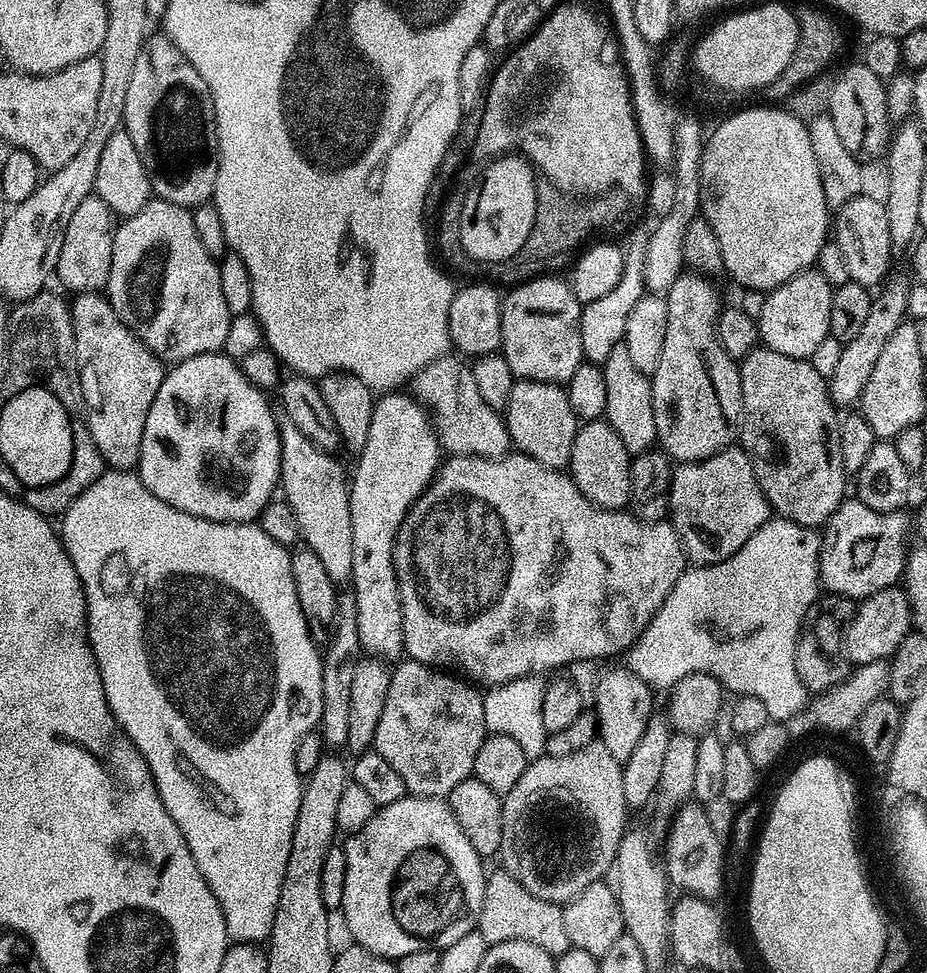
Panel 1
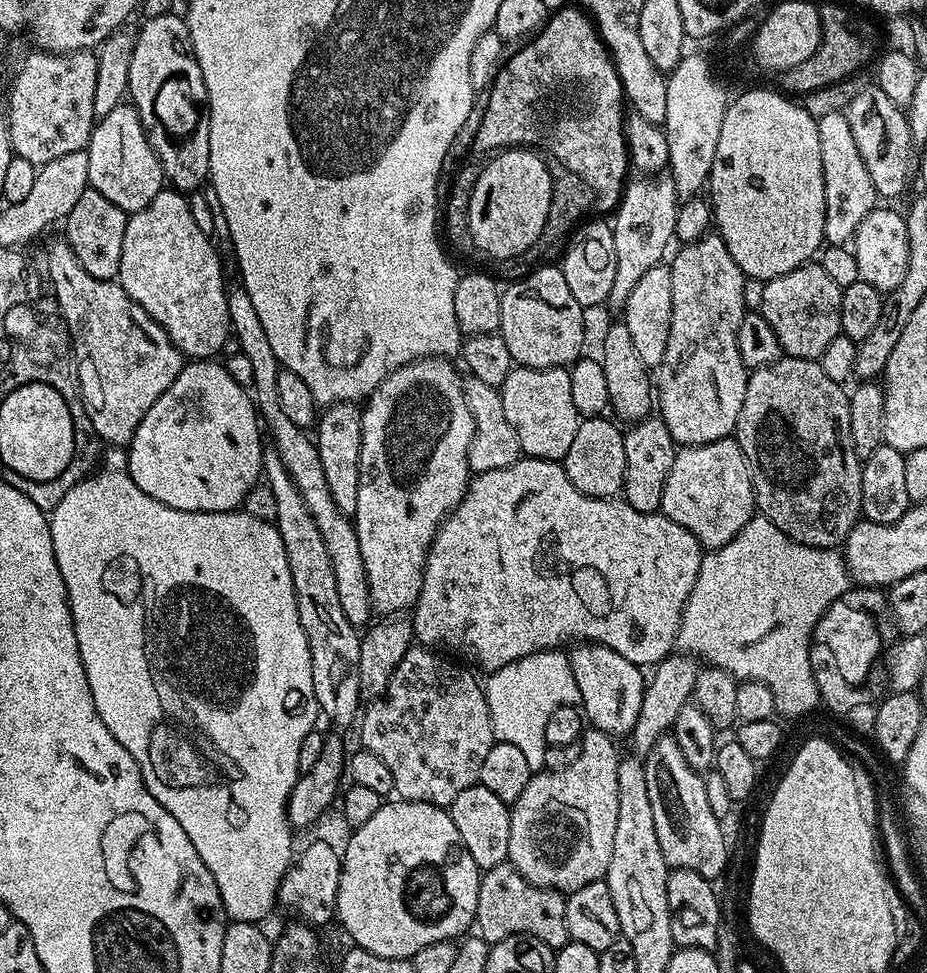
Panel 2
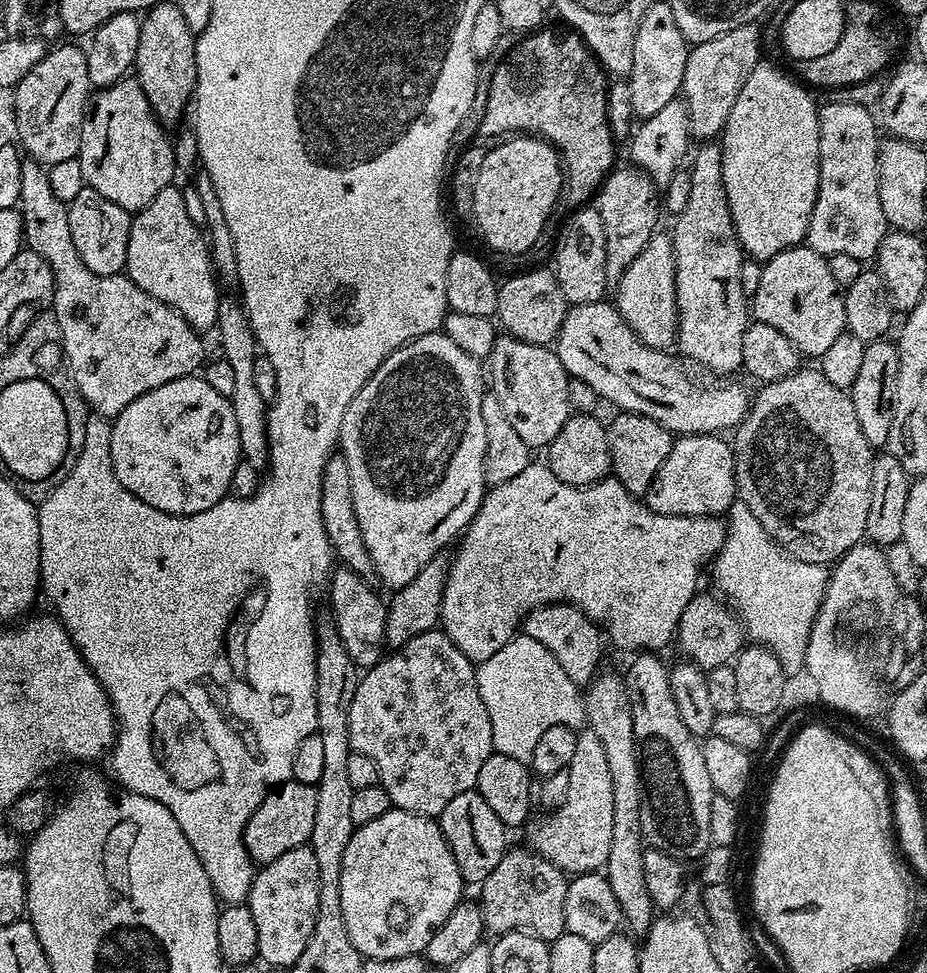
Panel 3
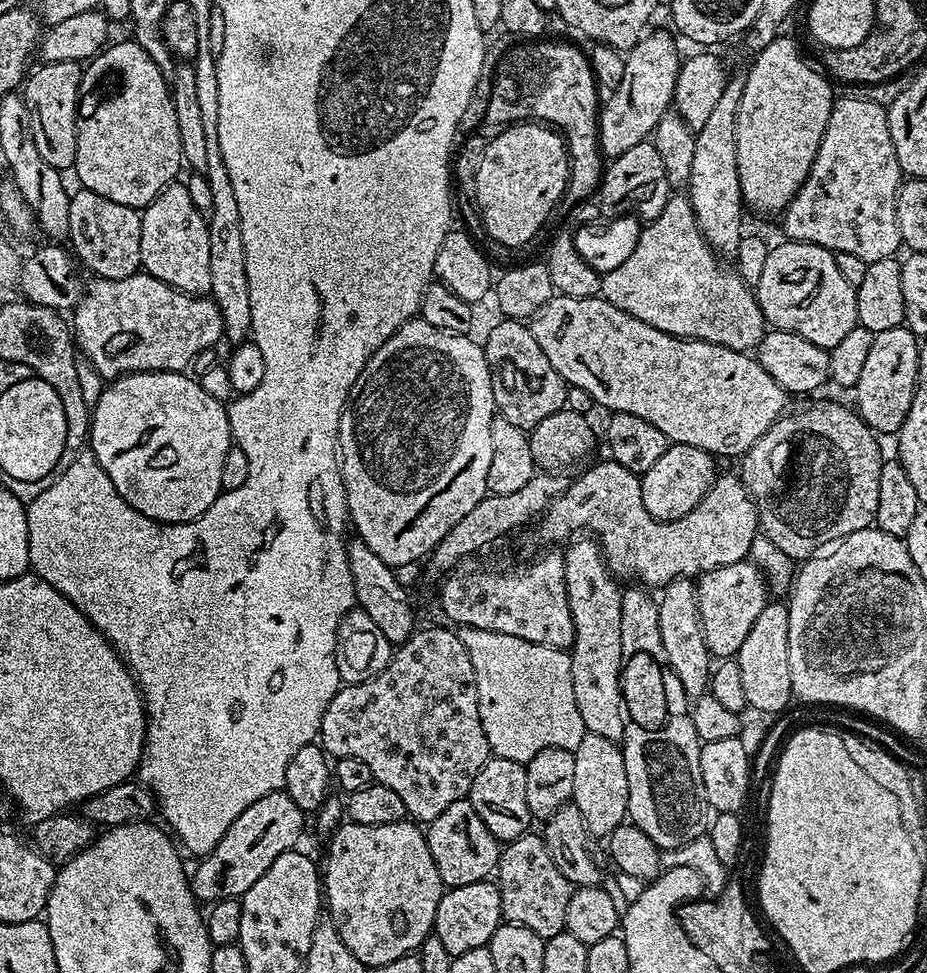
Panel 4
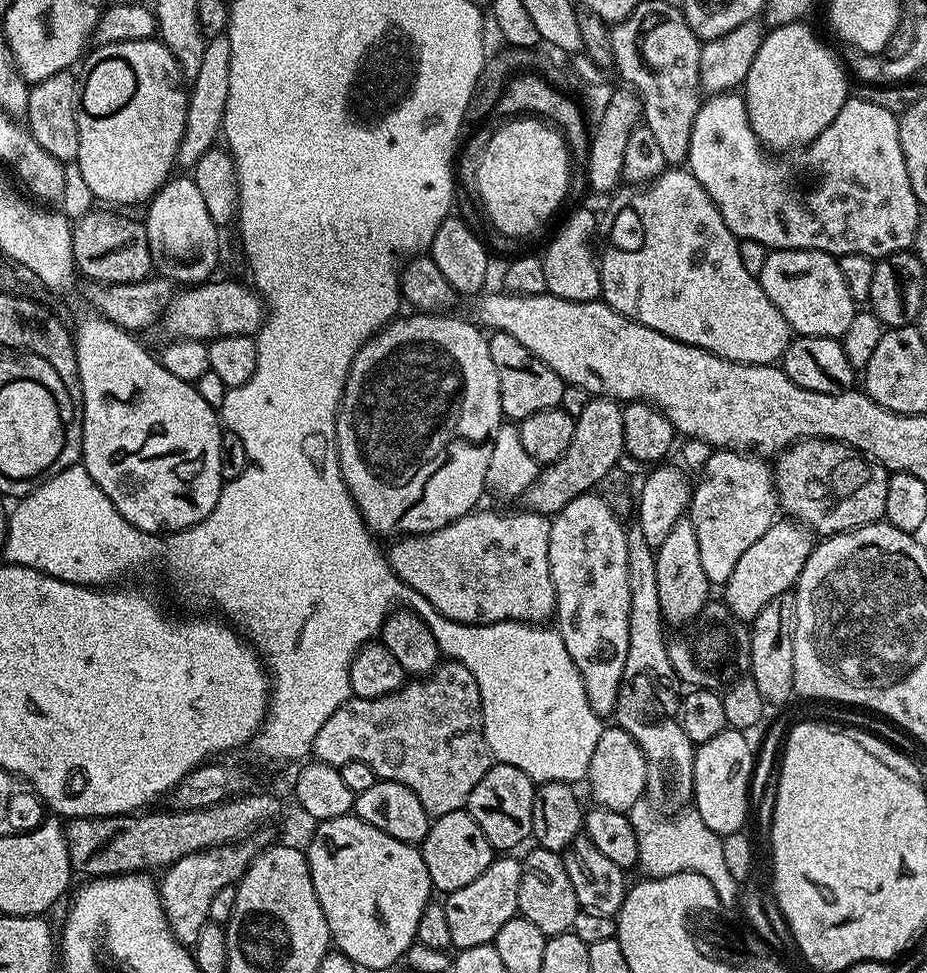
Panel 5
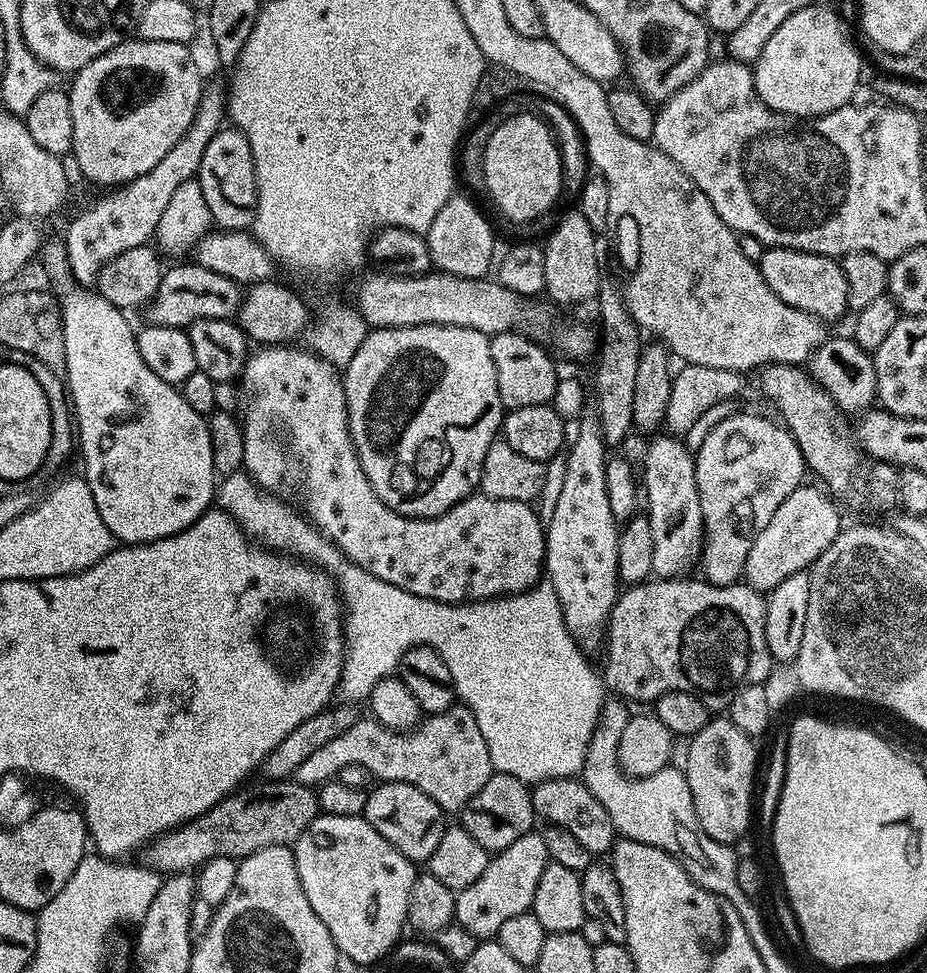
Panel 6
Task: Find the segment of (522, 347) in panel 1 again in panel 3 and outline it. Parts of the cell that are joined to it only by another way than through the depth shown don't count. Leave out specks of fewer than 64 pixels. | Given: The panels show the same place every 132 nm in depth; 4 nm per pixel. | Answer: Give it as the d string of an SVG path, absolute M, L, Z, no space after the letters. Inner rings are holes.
M536 266L533 272L512 276L499 285L496 316L498 324L507 335L530 344L551 345L564 321L566 301L556 281L556 275L547 267Z

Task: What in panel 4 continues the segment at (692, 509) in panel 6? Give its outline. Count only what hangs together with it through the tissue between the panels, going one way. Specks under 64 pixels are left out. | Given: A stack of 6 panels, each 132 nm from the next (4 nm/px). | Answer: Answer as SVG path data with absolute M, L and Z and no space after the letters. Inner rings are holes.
M681 578L664 585L658 596L658 630L662 634L663 663L671 675L672 672L676 675L681 690L688 695L687 699L694 701L705 695L708 692L708 679L712 676L714 660L702 634L696 585L691 579Z

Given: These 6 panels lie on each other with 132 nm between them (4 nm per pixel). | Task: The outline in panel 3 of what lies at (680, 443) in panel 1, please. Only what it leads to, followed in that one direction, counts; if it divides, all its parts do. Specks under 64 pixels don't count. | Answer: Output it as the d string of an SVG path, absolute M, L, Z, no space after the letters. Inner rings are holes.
M704 142L699 145L700 149L691 157L692 168L690 167L690 202L686 202L686 210L682 210L680 216L675 217L672 232L670 231L670 239L672 241L672 249L674 250L674 262L676 263L676 344L680 348L679 355L685 361L693 360L696 364L701 364L704 368L709 368L712 372L717 372L717 377L728 378L731 372L740 372L742 368L742 334L746 334L750 323L750 300L745 296L742 290L742 266L744 265L746 256L740 247L740 239L736 236L734 230L734 222L730 214L730 206L726 198L726 186L722 182L722 154L720 153L719 143Z

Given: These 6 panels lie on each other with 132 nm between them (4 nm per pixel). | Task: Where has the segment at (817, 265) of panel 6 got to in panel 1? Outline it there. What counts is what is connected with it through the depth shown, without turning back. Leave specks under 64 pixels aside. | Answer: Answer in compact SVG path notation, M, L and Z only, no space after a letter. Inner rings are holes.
M815 270L799 272L782 286L771 289L766 295L766 306L758 321L763 347L778 350L786 358L809 359L822 340L830 334L830 302L833 287Z

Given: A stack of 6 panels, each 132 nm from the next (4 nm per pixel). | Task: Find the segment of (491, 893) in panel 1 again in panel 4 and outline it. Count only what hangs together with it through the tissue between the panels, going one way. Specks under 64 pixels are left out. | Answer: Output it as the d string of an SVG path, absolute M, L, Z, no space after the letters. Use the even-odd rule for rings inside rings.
M525 834L517 840L509 840L500 849L500 862L496 865L494 883L500 890L502 898L502 917L507 923L517 924L526 930L534 930L544 941L549 940L554 934L565 931L566 906L570 906L574 886L566 878L562 878L562 870L554 866L554 858L544 845L543 835Z

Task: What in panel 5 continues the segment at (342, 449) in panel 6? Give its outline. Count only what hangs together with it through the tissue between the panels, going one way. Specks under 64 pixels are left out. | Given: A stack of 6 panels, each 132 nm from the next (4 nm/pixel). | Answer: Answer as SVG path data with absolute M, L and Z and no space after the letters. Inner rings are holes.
M473 510L467 512L462 518L455 520L454 523L442 526L433 532L425 532L422 536L402 536L393 539L389 543L392 545L386 548L388 565L396 571L398 579L406 582L406 586L418 590L418 594L422 594L422 598L426 598L426 602L430 602L430 606L434 606L434 610L438 610L446 618L450 618L454 622L462 622L463 624L493 624L503 620L521 620L524 624L538 624L551 621L556 610L556 591L554 590L554 582L550 578L550 558L548 557L551 519L531 510L523 510L524 512L480 511Z

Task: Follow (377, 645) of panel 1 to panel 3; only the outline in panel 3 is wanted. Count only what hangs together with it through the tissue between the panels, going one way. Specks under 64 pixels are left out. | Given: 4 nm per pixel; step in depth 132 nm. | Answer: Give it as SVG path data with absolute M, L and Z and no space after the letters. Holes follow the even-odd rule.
M437 330L427 332L425 336L415 336L414 339L396 348L374 370L374 374L354 394L350 406L346 406L346 414L342 418L340 427L340 439L338 441L339 451L344 457L346 466L350 466L350 486L354 494L354 514L358 514L358 526L362 530L362 539L366 542L366 550L370 550L372 567L375 575L380 575L382 583L388 590L395 590L406 586L430 558L443 553L444 547L448 543L451 545L467 528L474 518L474 514L480 509L486 495L486 485L484 482L484 455L486 454L486 425L482 422L482 398L486 395L486 380L480 377L481 361L475 356L466 354L462 346L457 346L455 342L450 342L450 338L445 336L443 331Z

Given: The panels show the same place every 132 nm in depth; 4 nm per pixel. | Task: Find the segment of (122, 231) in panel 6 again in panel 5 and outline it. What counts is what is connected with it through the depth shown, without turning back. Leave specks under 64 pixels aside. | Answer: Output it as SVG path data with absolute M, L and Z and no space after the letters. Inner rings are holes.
M221 34L205 43L201 69L198 76L191 81L188 90L187 120L184 127L182 142L176 155L177 165L183 169L196 166L206 150L215 147L223 131L226 101L230 86L230 42L227 35Z

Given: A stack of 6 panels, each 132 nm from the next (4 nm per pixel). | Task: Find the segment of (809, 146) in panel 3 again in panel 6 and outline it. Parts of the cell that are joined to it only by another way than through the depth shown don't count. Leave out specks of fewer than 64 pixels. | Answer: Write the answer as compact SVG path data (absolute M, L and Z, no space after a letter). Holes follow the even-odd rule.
M814 2L810 7L790 14L790 18L786 18L786 22L782 22L782 26L778 26L778 30L774 30L774 34L770 37L770 42L766 42L762 54L754 61L754 75L756 77L756 93L758 93L762 102L766 102L766 106L770 106L770 110L786 114L790 118L825 116L827 112L833 112L834 110L845 107L851 101L848 99L855 94L856 87L860 84L860 52L852 45L851 38L844 33L844 24L840 21L839 14L832 8L823 8L820 2Z

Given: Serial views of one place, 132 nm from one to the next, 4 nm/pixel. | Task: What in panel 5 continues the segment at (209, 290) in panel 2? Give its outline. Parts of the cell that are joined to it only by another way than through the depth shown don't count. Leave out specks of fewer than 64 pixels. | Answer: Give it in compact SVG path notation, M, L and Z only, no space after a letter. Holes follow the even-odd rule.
M173 175L147 201L148 217L143 217L142 223L155 271L177 285L195 286L205 283L215 273L212 271L220 256L220 236L216 233L219 232L218 226L210 218L198 186L191 175L182 175Z

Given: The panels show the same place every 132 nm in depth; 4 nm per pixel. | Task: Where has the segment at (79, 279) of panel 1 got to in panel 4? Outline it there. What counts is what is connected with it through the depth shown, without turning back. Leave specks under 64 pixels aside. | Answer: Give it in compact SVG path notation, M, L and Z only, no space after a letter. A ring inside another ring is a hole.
M87 190L73 191L70 196L70 226L68 227L67 239L72 240L70 248L75 259L81 265L84 263L92 271L93 277L102 280L130 278L134 273L141 271L142 226L140 225L140 218L141 213L137 209L122 206L118 202L110 202L110 198L102 198L102 194L94 194Z

